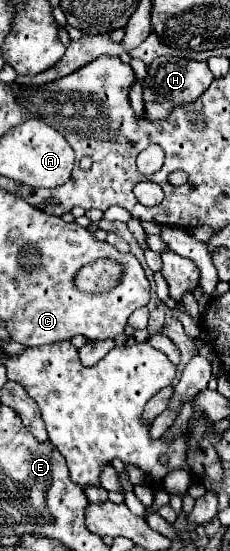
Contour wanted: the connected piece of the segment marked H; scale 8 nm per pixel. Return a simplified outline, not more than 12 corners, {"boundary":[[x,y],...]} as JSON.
{"boundary":[[159,56],[143,98],[153,120],[193,102],[213,74],[207,62]]}

